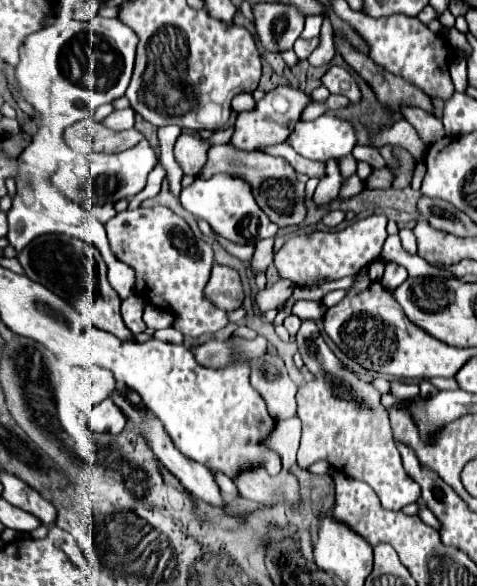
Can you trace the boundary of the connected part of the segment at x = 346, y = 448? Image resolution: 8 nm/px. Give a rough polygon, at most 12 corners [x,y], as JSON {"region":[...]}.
{"region":[[315,320],[297,332],[315,374],[297,390],[297,464],[329,462],[383,508],[417,502],[381,394]]}

